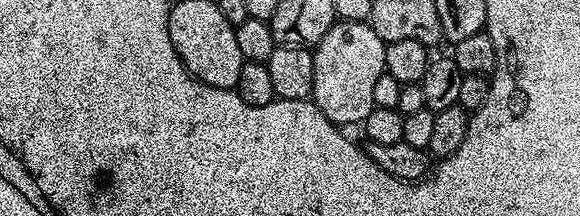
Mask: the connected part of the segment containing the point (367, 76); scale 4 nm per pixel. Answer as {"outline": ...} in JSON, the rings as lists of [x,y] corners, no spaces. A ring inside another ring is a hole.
{"outline":[[[337,21],[329,31],[322,36],[312,50],[314,60],[314,88],[311,101],[316,107],[337,126],[349,128],[355,124],[363,124],[366,116],[378,104],[376,85],[380,77],[385,77],[384,61],[386,43],[374,32],[367,22]]]}

